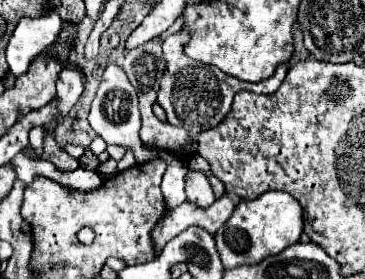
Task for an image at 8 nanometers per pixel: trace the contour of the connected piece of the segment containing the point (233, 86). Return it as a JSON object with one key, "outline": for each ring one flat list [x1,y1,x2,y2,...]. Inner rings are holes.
{"outline":[[183,30,163,40,163,58,165,58,167,70,161,76,161,90,159,90,157,100,159,100,161,108,167,112,167,122,175,124,175,126,183,126,193,136,199,134,201,130,209,130,209,128,217,126,225,118,225,114,229,114,233,96,237,92,249,90,249,92,257,92,257,94,273,94,285,78,287,64,281,64,275,70,275,74,267,80,261,80,261,82,255,82,255,84,243,82,239,78,233,78,233,76,221,72,215,66,207,66,207,64,201,64,201,62,185,56,183,44,187,40,189,40,189,34,183,32]]}

